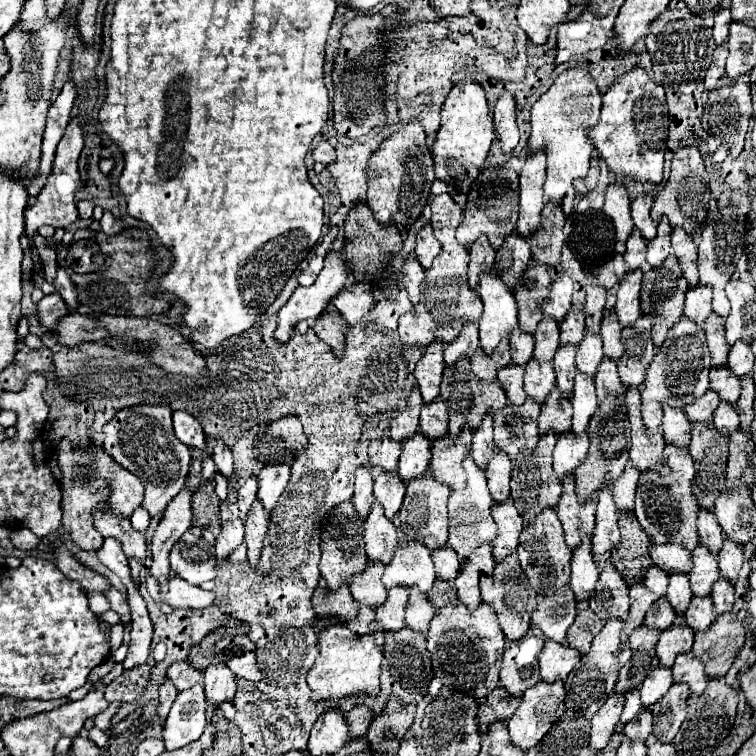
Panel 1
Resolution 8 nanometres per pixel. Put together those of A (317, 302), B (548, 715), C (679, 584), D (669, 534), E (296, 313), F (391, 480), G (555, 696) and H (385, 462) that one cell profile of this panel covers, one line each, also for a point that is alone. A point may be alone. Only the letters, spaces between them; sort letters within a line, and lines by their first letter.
A E
B G
C
D
F
H

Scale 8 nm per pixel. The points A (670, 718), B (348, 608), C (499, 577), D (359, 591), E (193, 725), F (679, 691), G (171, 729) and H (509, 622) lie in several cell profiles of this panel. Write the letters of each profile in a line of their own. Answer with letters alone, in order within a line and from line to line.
A F
B
C H
D
E G

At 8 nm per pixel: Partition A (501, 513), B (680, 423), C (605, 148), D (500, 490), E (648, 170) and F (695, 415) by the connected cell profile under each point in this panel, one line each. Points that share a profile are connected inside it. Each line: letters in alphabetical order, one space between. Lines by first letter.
A
B
C E
D
F

